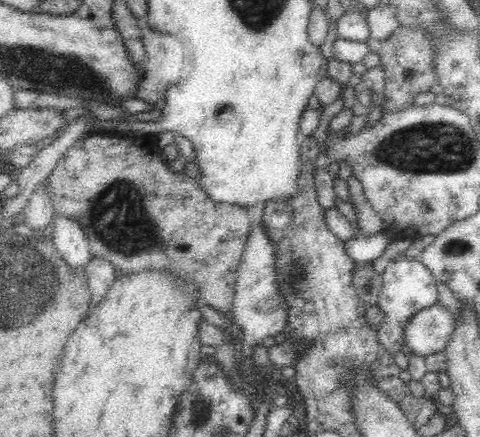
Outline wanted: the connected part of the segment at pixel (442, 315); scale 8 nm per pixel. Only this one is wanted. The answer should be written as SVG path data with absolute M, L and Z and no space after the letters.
M439 303L414 314L404 330L406 345L415 355L426 357L446 349L454 333L454 316Z

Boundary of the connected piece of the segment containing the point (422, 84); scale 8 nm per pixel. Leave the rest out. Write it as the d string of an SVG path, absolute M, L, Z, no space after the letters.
M398 26L386 40L377 41L369 37L365 43L369 50L378 54L379 64L384 69L383 114L411 106L417 94L428 92L434 84L438 84L434 68L434 43L424 29Z

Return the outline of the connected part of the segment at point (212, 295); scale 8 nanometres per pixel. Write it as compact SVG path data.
M94 132L77 140L74 142L74 146L68 148L65 154L62 155L62 158L47 178L47 189L51 194L54 212L66 218L73 218L82 225L82 230L89 242L89 250L93 256L107 258L117 270L123 271L124 274L141 271L162 271L162 273L170 273L170 275L182 277L186 283L194 283L196 289L202 292L202 294L198 294L202 303L212 306L218 312L222 312L229 317L230 312L233 310L235 283L241 264L240 258L242 258L244 245L246 240L248 240L248 234L250 234L250 226L252 226L252 221L248 217L248 208L238 204L210 200L208 195L201 189L196 178L188 177L185 172L177 174L168 169L168 164L165 163L162 149L158 147L158 144L156 142L156 134L148 136L148 138L144 138L141 135L140 138L136 138L136 134L124 135Z

